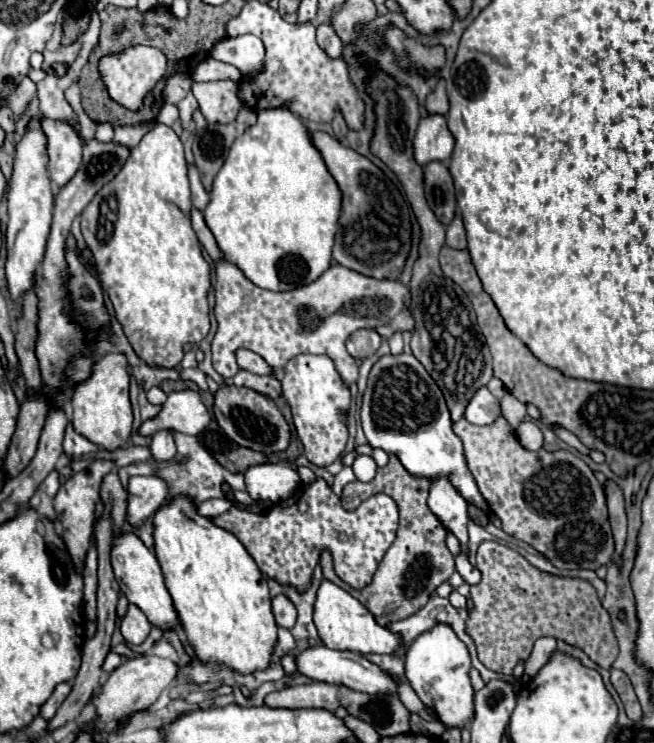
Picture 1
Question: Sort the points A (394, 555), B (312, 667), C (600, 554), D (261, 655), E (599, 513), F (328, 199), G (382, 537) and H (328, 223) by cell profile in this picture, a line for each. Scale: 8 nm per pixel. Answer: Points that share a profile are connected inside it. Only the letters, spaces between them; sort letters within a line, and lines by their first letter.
A
B
C E
D
F H
G

